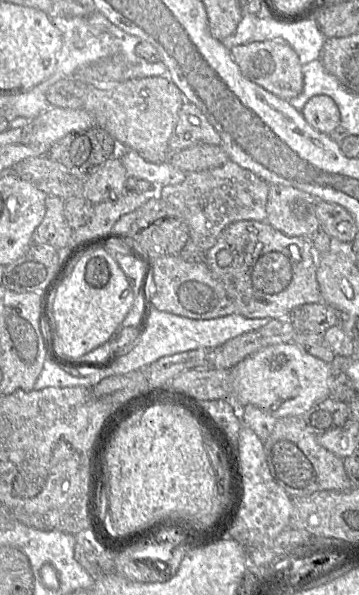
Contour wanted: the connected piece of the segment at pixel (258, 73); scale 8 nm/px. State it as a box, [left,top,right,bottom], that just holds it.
[230,38,302,100]

